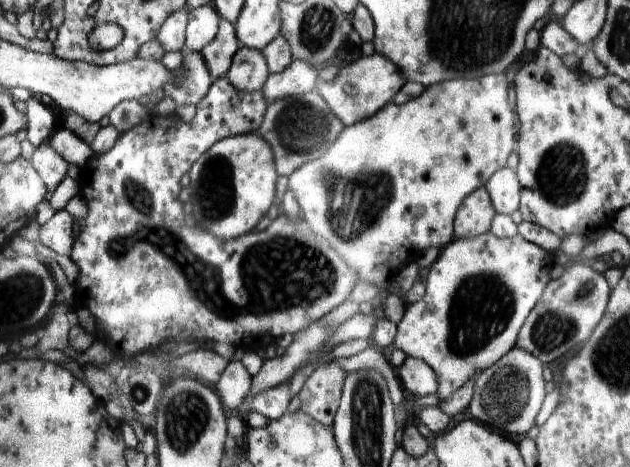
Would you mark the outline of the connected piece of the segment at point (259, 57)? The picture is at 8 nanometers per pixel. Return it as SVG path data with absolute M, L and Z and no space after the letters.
M241 47L233 59L233 67L227 73L227 79L245 93L263 91L271 77L271 67L263 51Z

